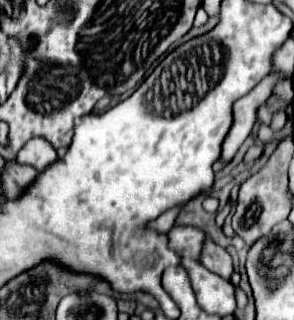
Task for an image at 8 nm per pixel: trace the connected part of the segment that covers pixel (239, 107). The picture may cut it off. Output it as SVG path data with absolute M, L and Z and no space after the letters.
M262 86L262 90L252 90L234 104L234 124L222 144L222 160L232 160L242 142L252 132L256 124L258 108L269 98L274 86Z

